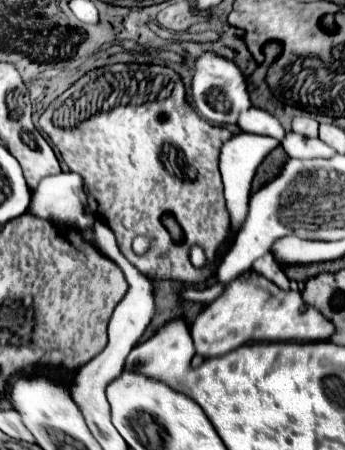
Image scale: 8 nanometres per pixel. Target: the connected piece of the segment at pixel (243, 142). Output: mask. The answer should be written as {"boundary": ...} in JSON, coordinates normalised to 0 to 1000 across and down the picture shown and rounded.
{"boundary":[[[687,296],[675,300],[658,318],[641,327],[641,353],[635,353],[635,376],[646,389],[646,411],[652,411],[652,447],[658,447],[658,469],[670,482],[670,509],[699,509],[716,478],[722,478],[722,442],[728,442],[728,407],[739,393],[745,371],[762,362],[762,353],[809,322],[803,309],[768,304],[768,300],[728,300],[728,296]]]}

